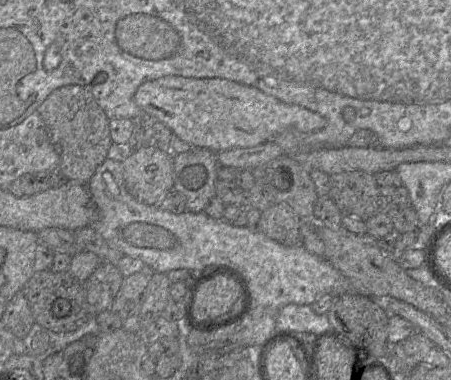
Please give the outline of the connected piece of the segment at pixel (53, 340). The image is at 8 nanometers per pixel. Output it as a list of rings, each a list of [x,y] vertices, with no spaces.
[[[96,316],[73,332],[55,333],[34,323],[29,333],[22,339],[26,354],[43,361],[49,355],[63,350],[70,343],[87,334],[98,334]]]

